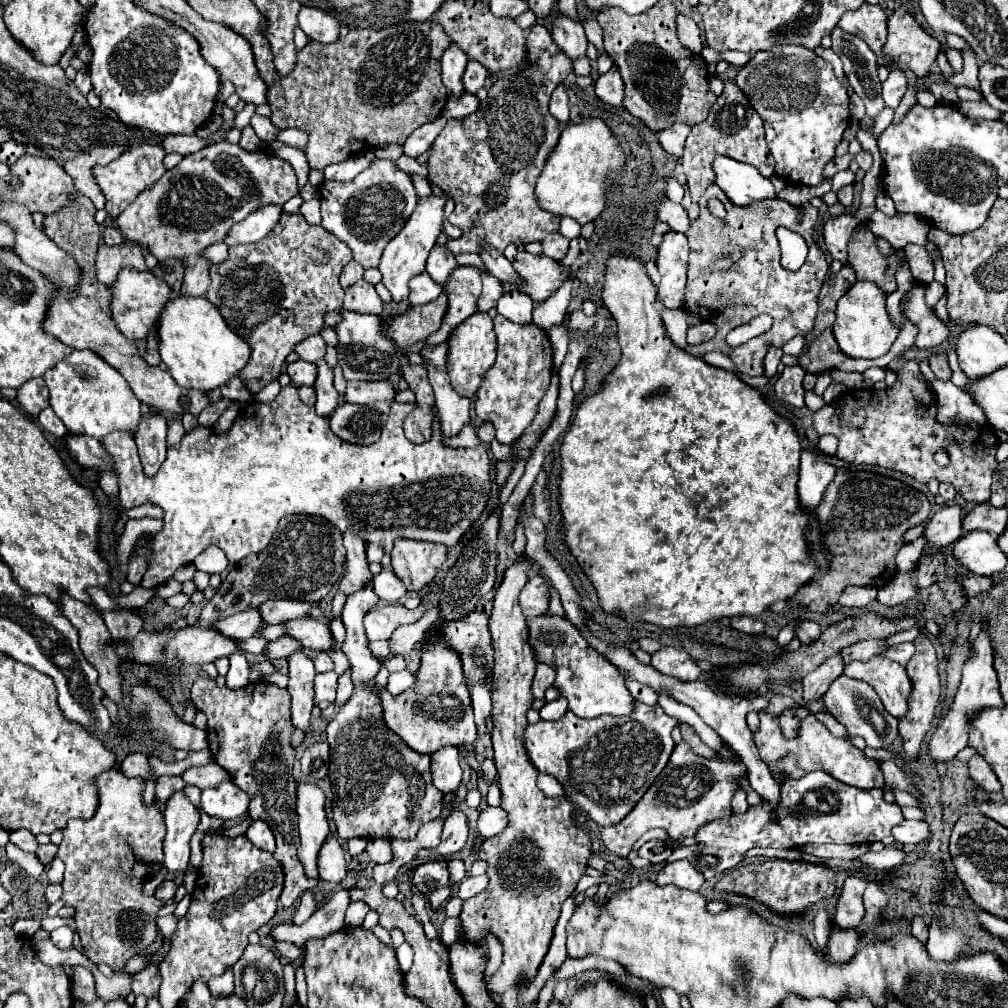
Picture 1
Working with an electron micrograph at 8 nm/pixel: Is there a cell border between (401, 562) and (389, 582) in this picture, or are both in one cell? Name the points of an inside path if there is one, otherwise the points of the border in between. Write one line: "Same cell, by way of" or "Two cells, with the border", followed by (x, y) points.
Two cells, with the border (391, 569), (402, 579), (402, 582), (404, 582), (404, 584), (407, 586), (407, 589), (411, 593)

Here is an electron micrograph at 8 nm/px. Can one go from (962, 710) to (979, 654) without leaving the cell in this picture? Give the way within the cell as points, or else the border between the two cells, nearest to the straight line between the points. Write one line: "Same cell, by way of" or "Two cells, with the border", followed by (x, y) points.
Same cell, by way of (966, 703)

